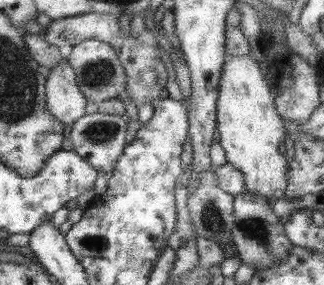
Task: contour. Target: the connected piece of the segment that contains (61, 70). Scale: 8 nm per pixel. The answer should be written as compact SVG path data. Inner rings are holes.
M66 56L47 77L47 107L65 125L72 126L86 114L87 96L77 81L77 72Z

